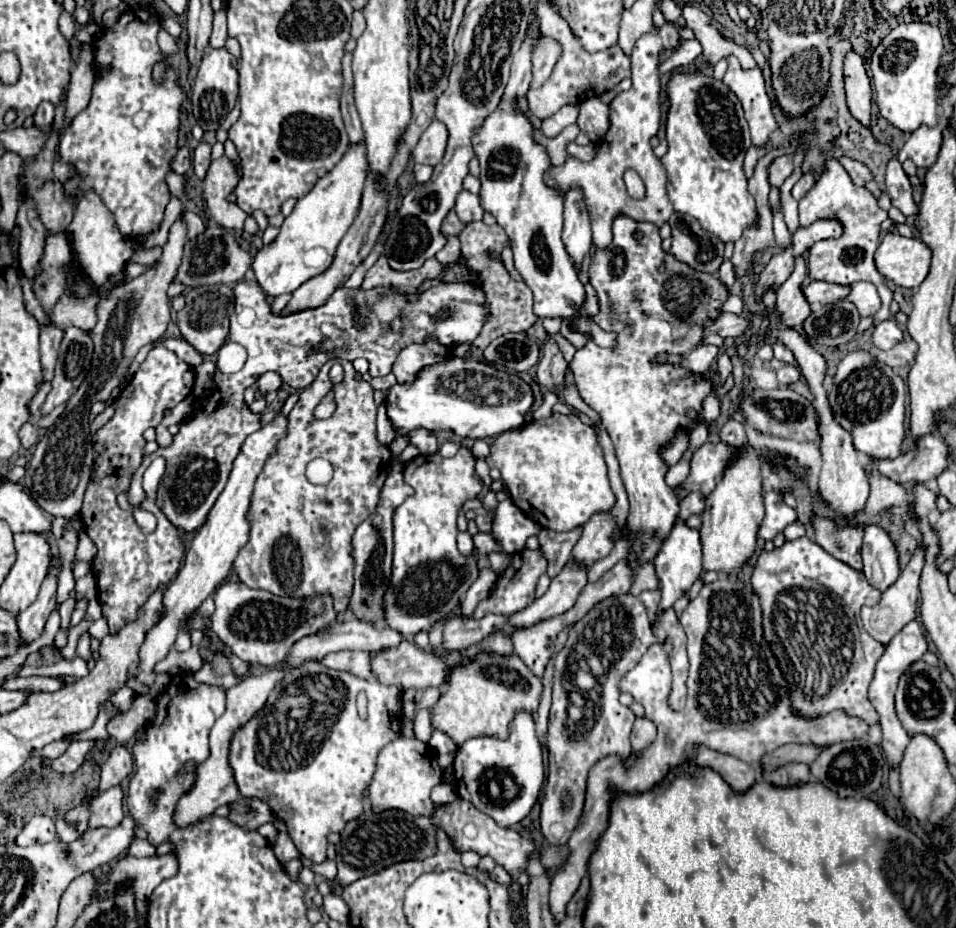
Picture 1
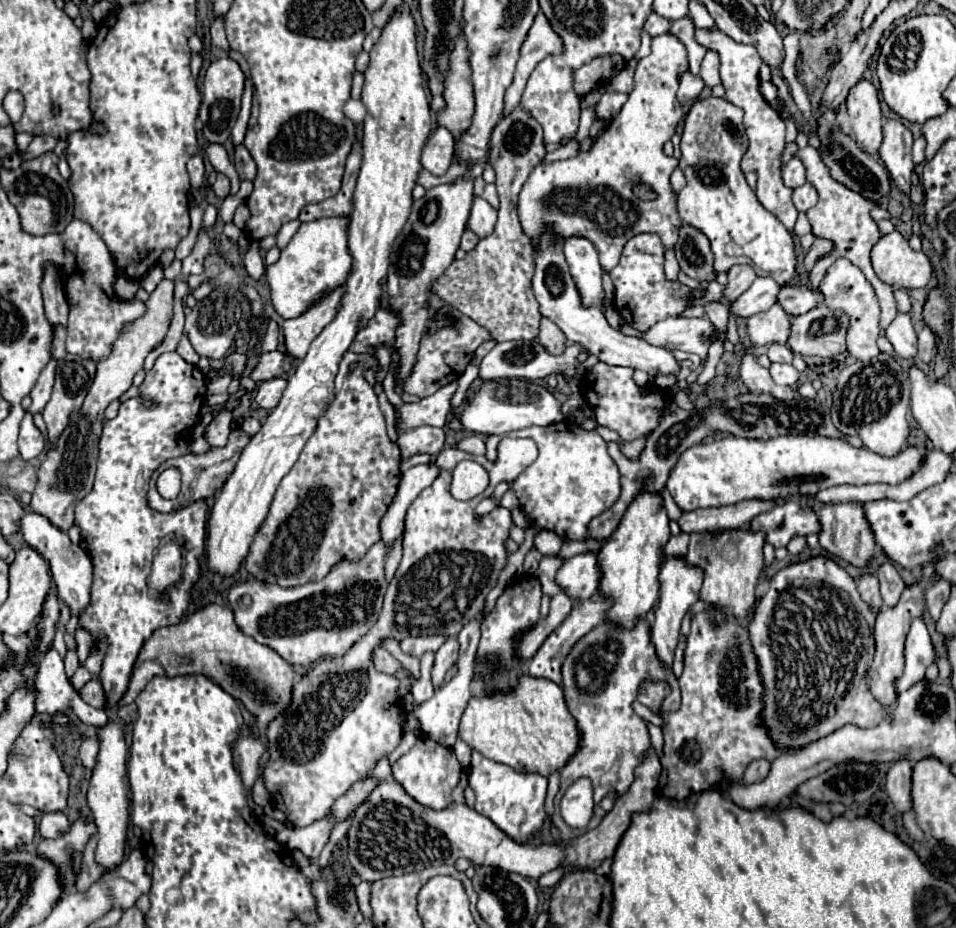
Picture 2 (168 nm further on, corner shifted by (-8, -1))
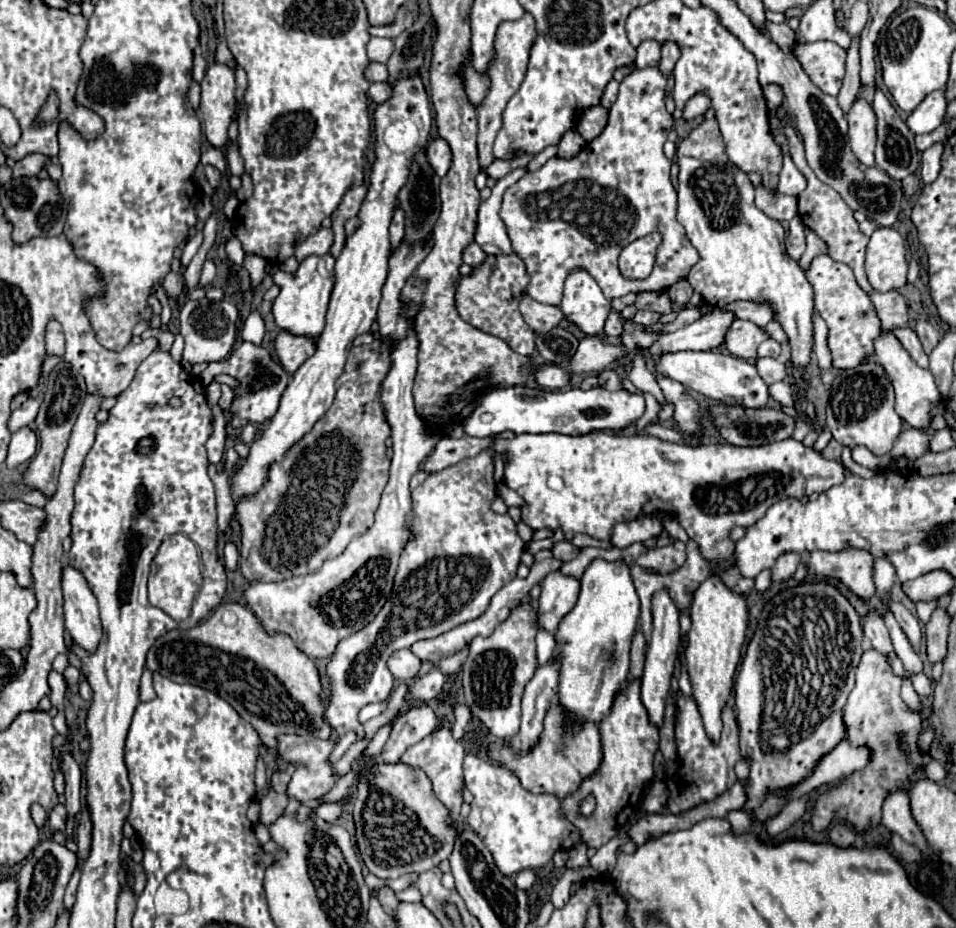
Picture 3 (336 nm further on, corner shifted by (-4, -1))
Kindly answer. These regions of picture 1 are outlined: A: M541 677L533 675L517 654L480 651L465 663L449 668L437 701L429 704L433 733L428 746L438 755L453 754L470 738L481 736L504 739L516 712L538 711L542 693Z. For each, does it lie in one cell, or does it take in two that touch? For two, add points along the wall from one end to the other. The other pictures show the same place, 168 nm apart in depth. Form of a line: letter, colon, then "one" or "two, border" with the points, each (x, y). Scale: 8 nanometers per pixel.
A: two, border (434, 731), (437, 730), (445, 733), (458, 745)

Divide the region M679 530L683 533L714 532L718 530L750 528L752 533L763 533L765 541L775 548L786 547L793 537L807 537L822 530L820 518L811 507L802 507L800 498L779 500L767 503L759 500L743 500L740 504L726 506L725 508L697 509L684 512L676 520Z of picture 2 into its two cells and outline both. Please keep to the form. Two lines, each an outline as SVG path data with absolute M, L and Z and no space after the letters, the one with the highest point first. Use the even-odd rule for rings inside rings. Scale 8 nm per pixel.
M800 498L784 500L770 511L753 517L748 528L763 533L765 541L775 548L786 547L793 537L807 537L822 530L820 518L811 507L802 507Z
M743 500L740 504L726 506L725 508L697 509L692 512L684 512L679 519L679 530L683 533L714 532L718 530L745 529L757 515L764 511L770 511L782 500L766 501Z

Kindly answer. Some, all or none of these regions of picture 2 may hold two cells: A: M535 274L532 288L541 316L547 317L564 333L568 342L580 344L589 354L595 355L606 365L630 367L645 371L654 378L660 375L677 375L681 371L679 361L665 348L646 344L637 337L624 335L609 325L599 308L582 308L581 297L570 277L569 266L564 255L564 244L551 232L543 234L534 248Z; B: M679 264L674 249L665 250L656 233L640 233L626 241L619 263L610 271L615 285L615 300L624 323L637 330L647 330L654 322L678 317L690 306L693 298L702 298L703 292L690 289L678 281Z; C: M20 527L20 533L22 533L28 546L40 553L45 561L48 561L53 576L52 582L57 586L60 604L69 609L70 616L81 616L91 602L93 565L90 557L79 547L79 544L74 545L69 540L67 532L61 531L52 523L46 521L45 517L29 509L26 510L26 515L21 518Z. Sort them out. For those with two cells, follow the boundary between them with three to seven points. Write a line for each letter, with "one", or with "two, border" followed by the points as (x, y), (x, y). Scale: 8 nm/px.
A: one
B: two, border (666, 250), (663, 253), (663, 273), (668, 280), (676, 280)
C: one

